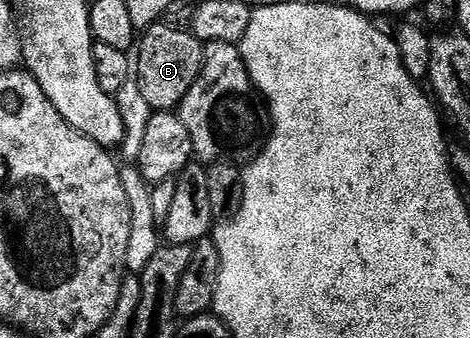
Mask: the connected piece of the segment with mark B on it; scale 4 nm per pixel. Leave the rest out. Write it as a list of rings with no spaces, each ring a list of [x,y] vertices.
[[[158,21],[153,26],[144,28],[142,35],[145,36],[141,35],[136,44],[135,87],[137,83],[137,91],[141,94],[142,101],[153,111],[173,111],[180,108],[187,89],[201,71],[202,44],[196,35],[185,31],[168,27],[165,21]]]

